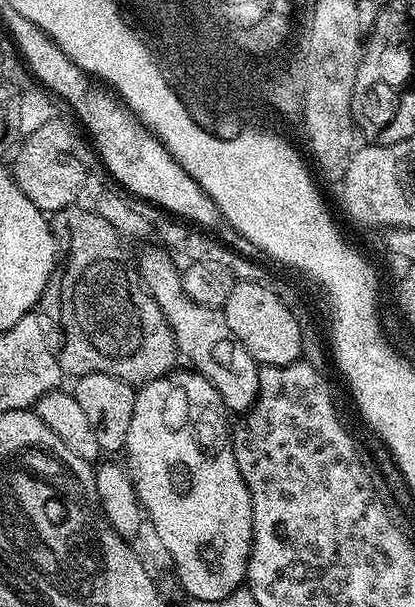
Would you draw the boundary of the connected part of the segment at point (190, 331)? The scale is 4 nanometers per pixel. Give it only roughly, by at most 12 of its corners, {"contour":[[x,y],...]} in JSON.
{"contour":[[162,246],[137,255],[139,275],[182,358],[230,412],[249,411],[260,364],[222,310],[187,295]]}

